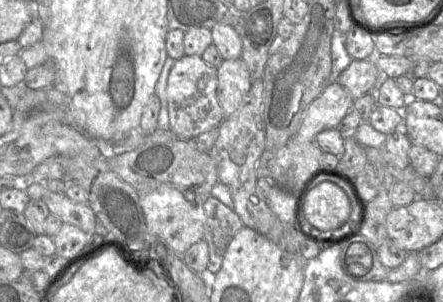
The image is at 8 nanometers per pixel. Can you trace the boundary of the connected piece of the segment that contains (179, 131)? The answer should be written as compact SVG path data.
M184 55L176 60L167 79L167 100L170 130L180 140L190 140L224 120L224 113L217 98L217 68L207 64L200 56Z

